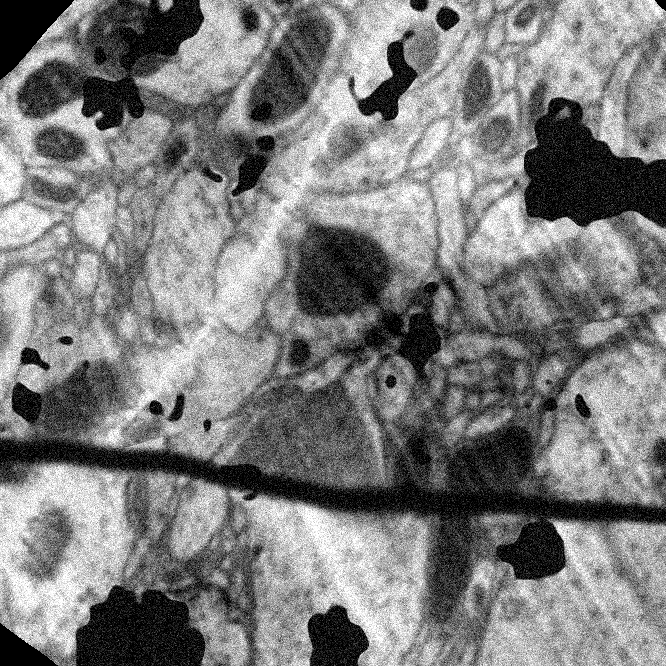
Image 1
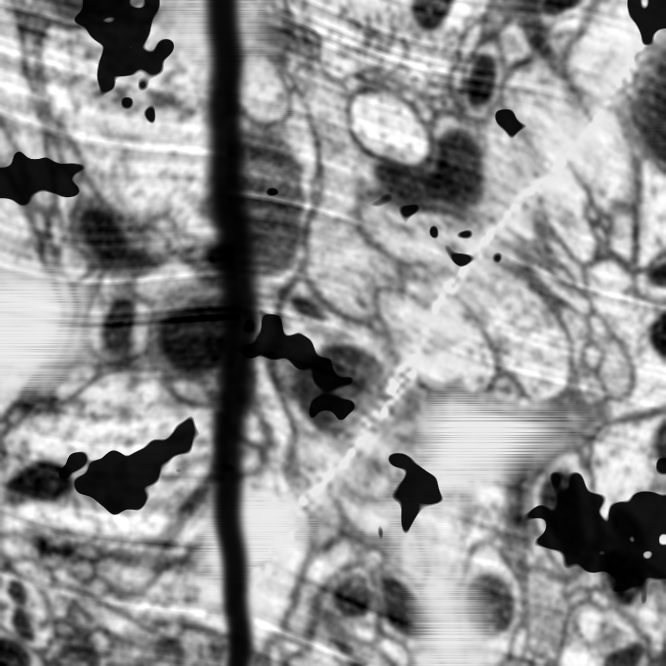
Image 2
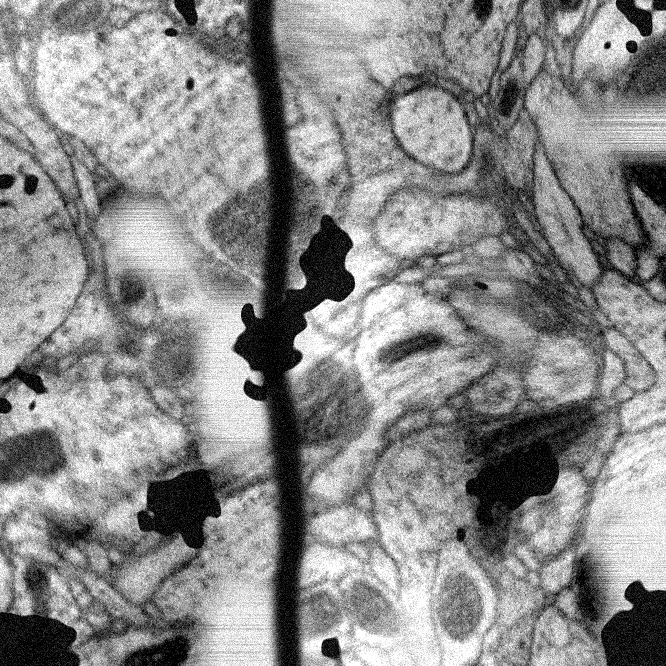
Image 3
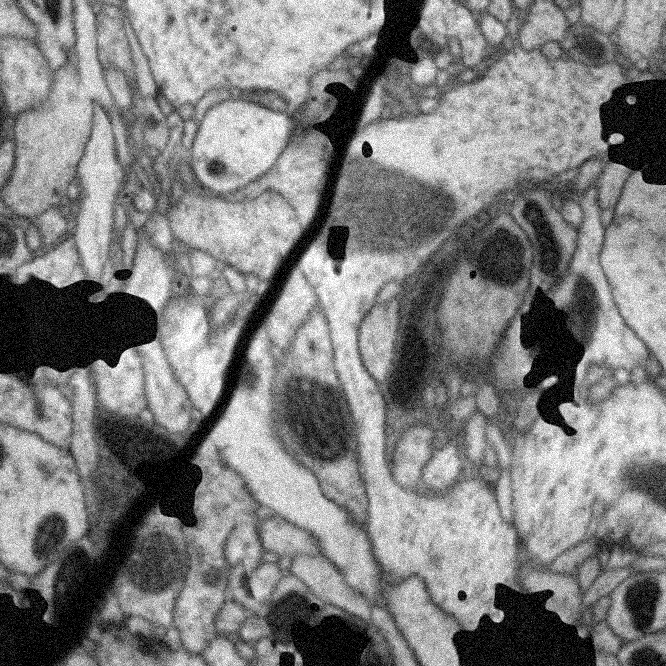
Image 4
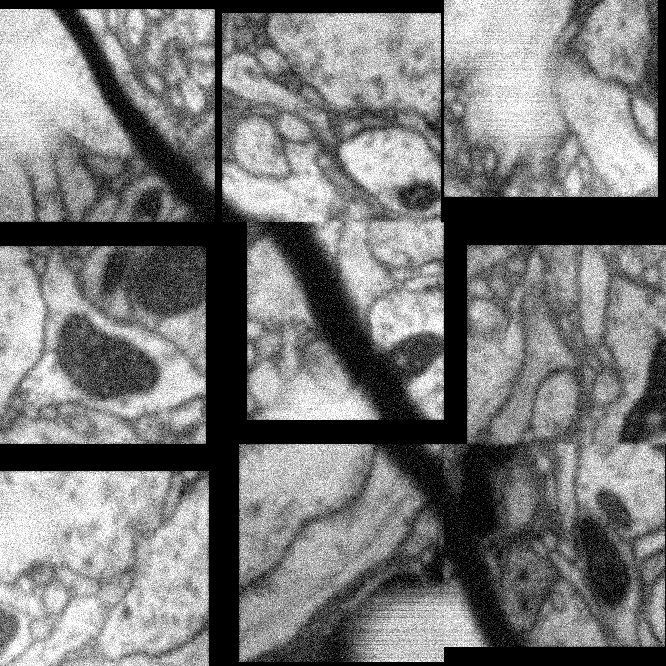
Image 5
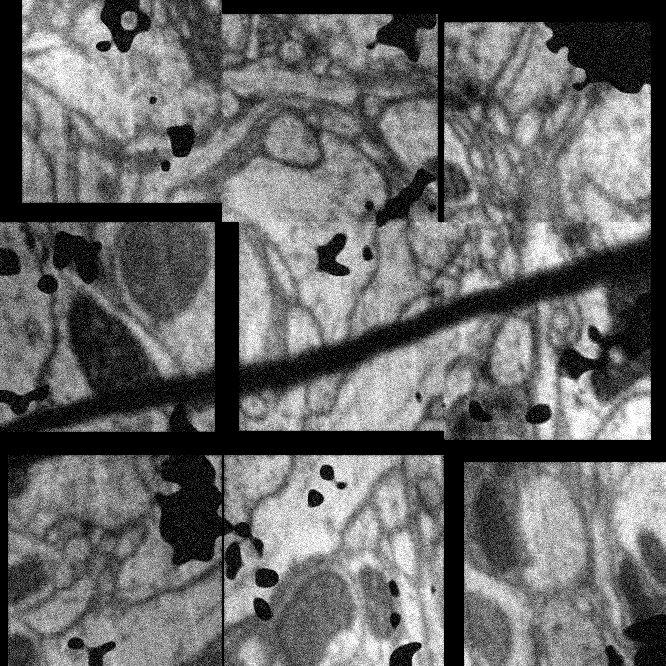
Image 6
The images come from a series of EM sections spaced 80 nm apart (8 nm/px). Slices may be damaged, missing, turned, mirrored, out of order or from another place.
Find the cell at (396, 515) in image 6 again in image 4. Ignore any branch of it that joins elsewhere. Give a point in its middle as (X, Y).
(280, 536)

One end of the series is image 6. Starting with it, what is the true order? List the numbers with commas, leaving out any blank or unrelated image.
6, 5, 4, 3, 2, 1

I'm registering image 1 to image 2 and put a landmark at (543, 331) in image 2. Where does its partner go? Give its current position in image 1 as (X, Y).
(171, 226)

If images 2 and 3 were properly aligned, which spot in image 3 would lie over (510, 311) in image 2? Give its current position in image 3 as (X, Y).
(500, 314)

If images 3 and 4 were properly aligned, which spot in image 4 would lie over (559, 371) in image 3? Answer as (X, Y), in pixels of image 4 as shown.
(126, 371)

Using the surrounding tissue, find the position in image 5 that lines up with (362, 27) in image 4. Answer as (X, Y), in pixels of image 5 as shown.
(285, 48)

